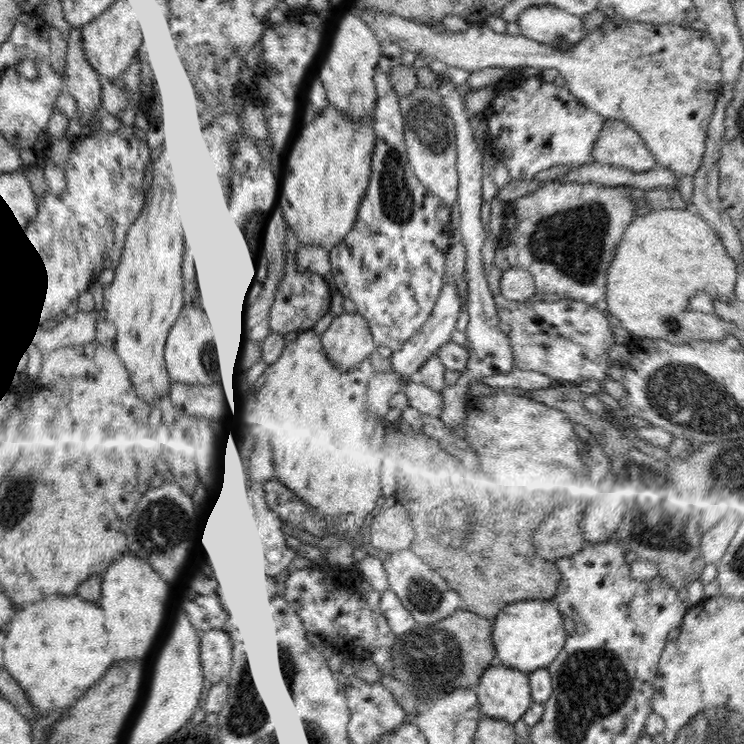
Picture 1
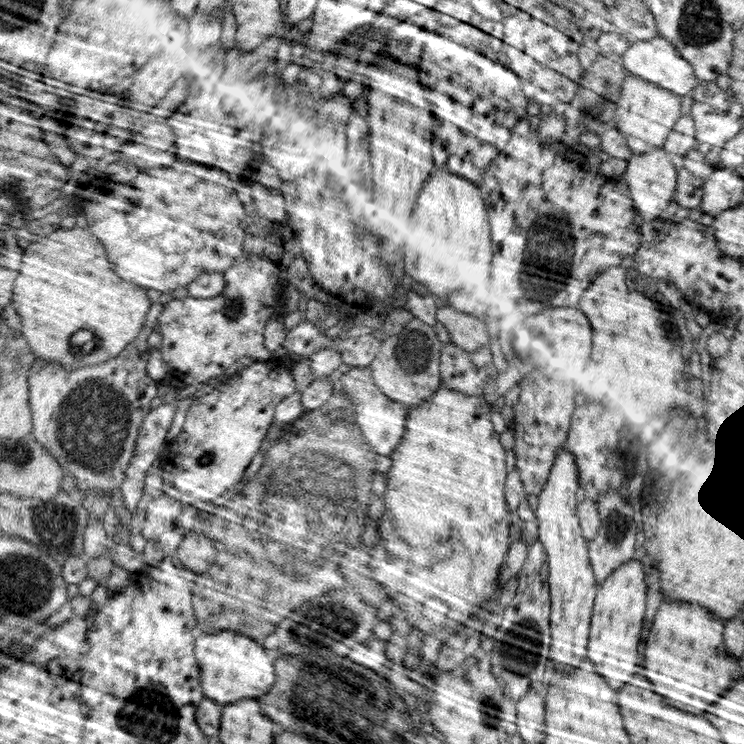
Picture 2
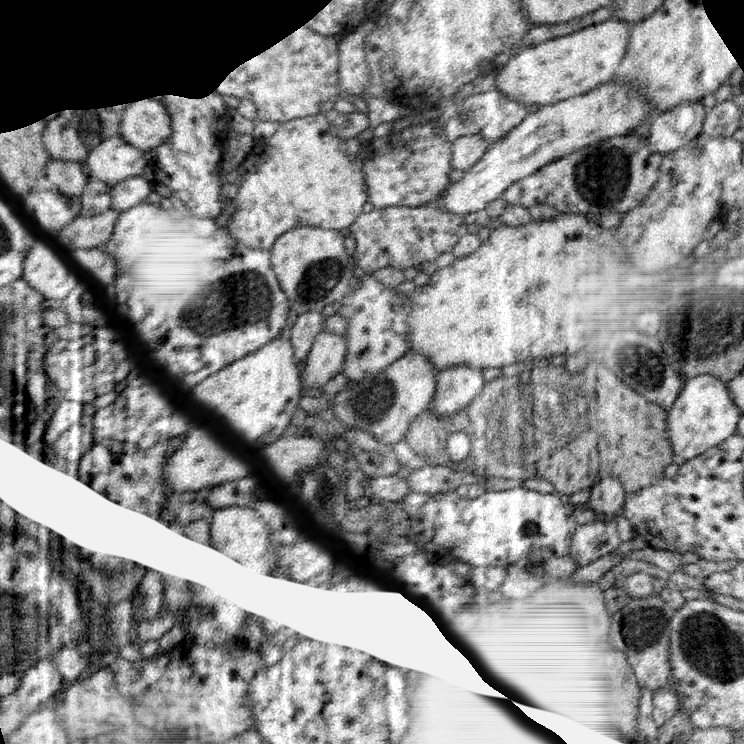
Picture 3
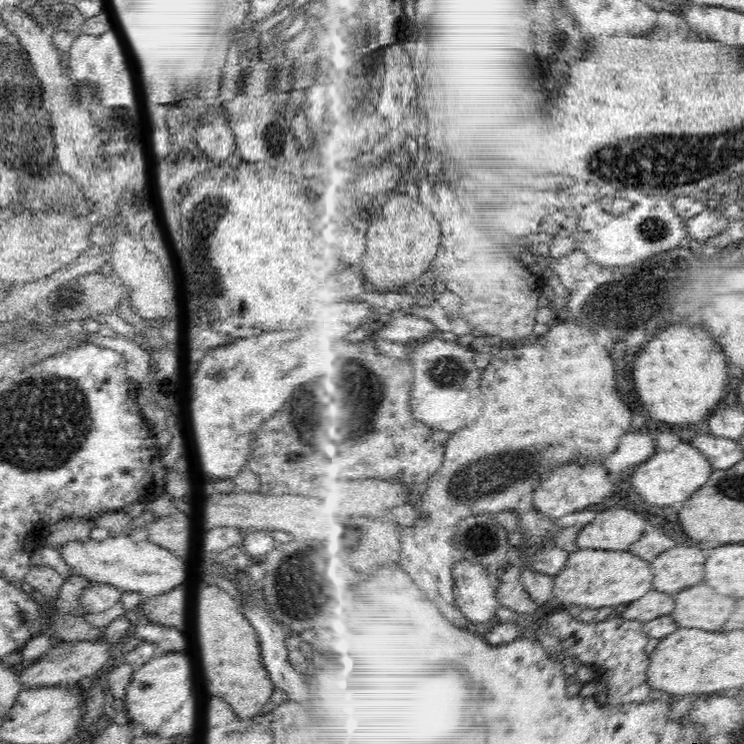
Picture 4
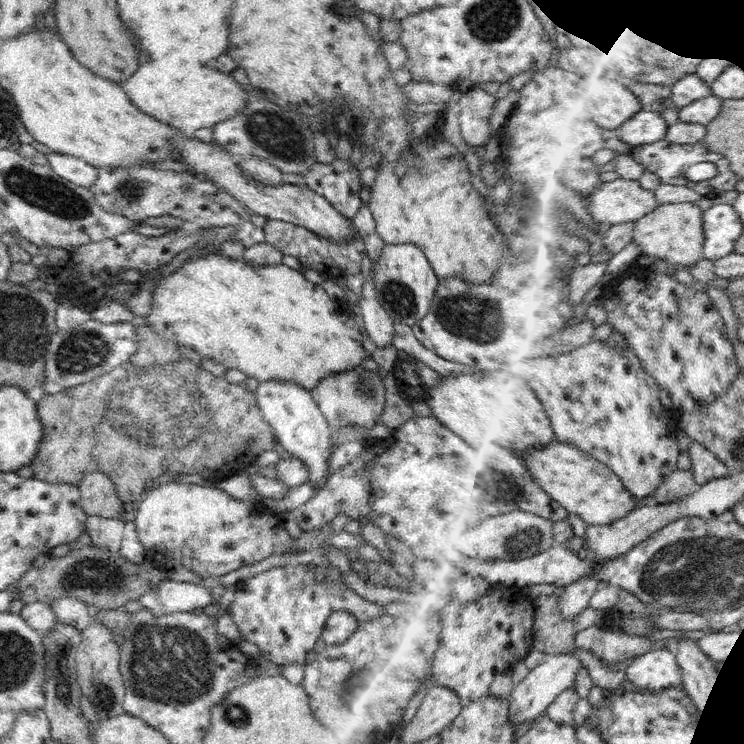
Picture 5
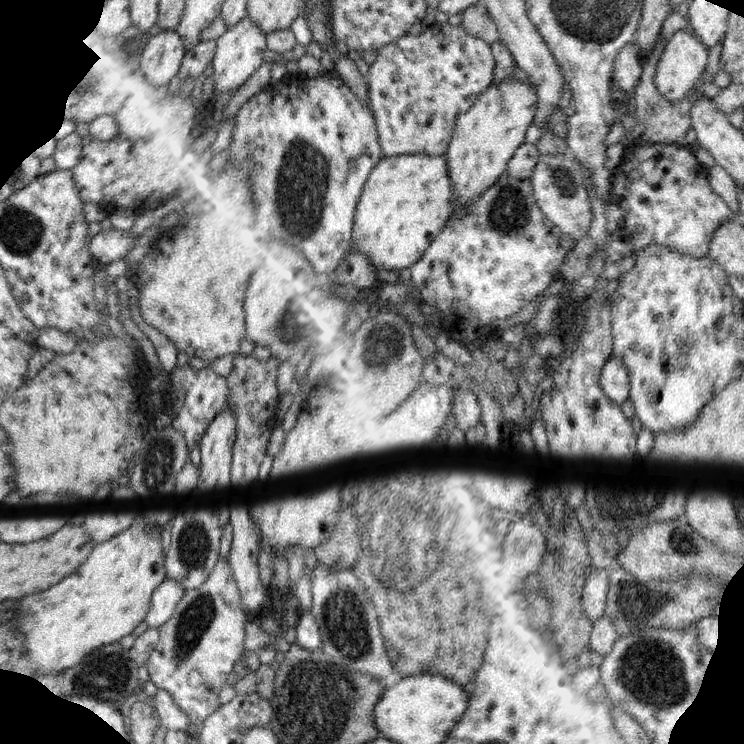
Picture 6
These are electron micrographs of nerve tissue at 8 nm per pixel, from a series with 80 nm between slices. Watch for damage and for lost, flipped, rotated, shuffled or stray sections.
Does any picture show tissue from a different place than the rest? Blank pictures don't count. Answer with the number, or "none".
4

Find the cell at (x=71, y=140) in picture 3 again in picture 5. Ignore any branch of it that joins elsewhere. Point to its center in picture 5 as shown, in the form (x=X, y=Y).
(x=703, y=111)

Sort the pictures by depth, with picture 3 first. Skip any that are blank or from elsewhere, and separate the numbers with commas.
3, 2, 6, 5, 1

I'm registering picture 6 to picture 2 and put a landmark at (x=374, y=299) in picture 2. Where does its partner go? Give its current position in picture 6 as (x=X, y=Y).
(x=438, y=304)

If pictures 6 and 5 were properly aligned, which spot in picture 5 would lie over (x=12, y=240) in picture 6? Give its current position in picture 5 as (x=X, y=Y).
(x=484, y=9)

